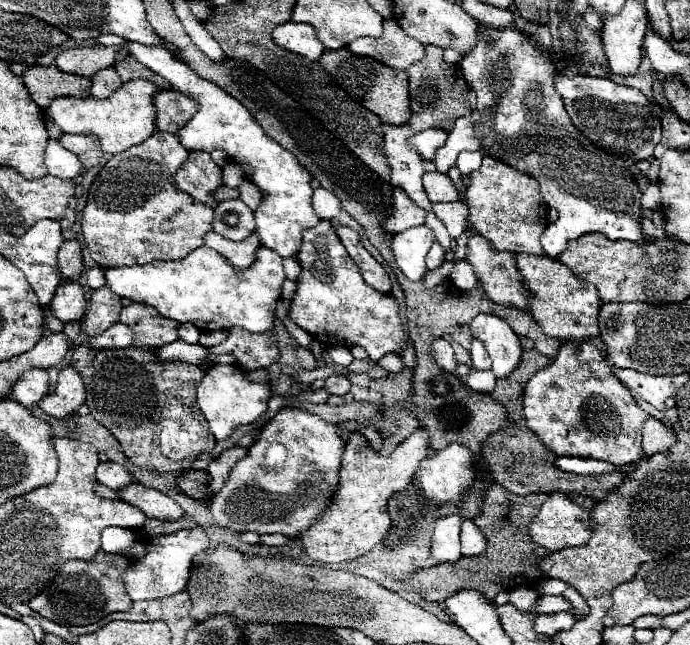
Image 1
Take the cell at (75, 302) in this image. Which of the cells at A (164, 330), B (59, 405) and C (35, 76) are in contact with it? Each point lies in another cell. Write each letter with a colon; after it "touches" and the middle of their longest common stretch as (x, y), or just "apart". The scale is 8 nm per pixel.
A: apart
B: apart
C: apart

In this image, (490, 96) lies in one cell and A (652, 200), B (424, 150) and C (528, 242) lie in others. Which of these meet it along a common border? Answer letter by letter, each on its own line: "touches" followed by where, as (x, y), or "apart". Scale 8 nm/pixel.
A: touches (641, 204)
B: touches (440, 147)
C: touches (521, 173)

